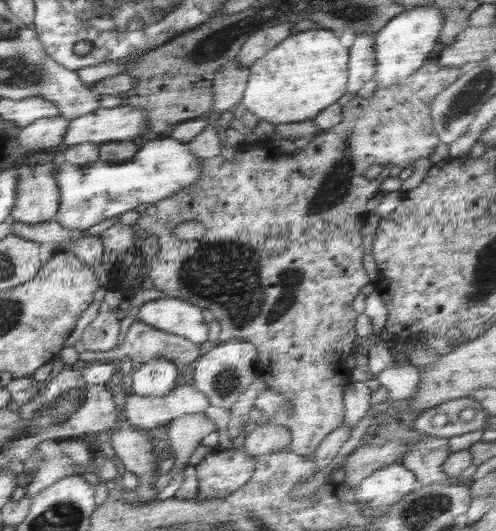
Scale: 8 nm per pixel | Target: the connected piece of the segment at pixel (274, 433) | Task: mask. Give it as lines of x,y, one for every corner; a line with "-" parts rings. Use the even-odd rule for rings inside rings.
269,420
247,434
244,440
245,453
256,458
288,447
292,432
284,426
276,426

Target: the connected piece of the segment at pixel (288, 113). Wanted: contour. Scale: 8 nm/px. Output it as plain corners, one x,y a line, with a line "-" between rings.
330,29
291,34
250,66
241,103
260,120
273,124
312,119
346,93
348,61
349,49
340,45

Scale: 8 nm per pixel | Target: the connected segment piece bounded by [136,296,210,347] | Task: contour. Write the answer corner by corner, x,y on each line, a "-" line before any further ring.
162,296
146,302
139,308
136,321
184,336
195,345
208,347
210,327
204,321
202,309
184,298

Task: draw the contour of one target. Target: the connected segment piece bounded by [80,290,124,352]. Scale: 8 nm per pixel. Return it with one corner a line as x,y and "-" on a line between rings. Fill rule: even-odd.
107,291
98,315
88,324
81,336
80,342
84,344
86,351
107,352
117,346
120,332
117,310
123,298
121,293

